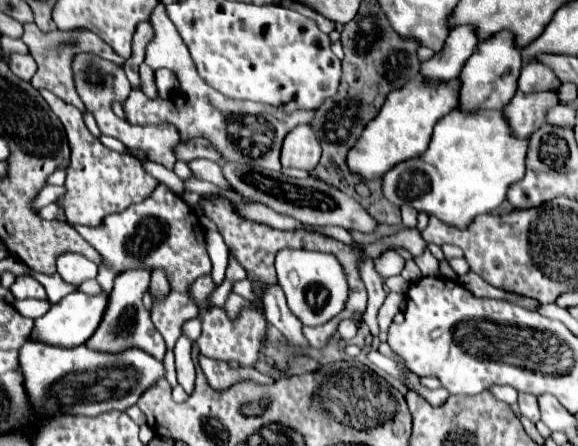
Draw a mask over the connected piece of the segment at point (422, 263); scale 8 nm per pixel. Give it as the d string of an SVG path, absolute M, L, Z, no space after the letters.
M424 252L422 256L416 258L420 270L422 270L422 276L440 276L438 272L438 260L432 256L432 252Z

